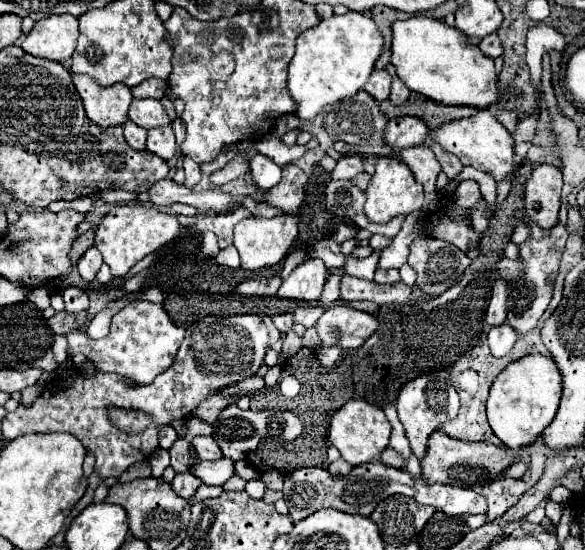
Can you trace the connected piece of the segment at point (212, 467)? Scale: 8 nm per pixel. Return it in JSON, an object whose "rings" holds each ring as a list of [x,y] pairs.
{"rings":[[[220,458],[216,462],[202,462],[196,460],[190,470],[194,476],[198,476],[204,484],[210,486],[224,486],[224,482],[234,474],[234,462],[228,462],[228,458]]]}

